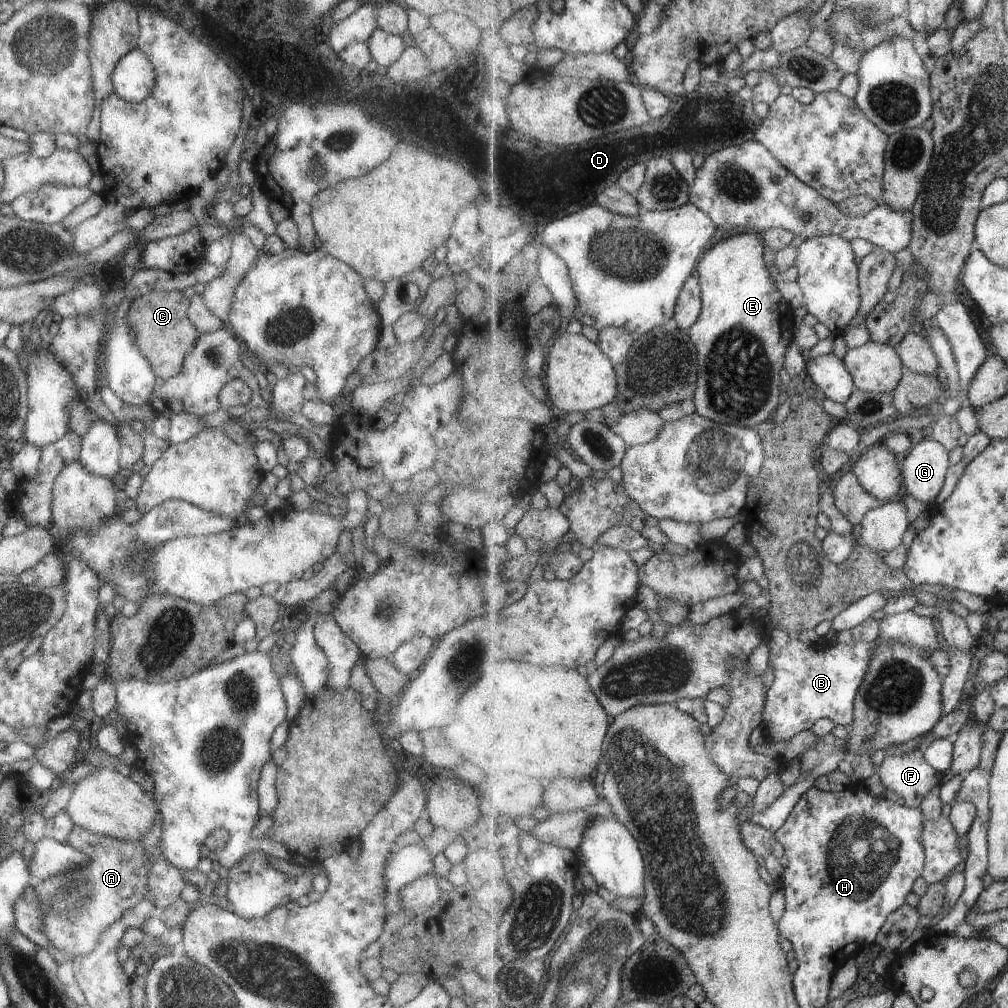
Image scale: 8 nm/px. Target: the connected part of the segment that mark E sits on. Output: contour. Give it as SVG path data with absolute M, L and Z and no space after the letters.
M743 232L727 237L706 252L696 271L701 286L702 314L688 330L690 336L693 336L693 342L697 344L701 372L697 394L693 398L697 414L717 423L739 424L754 429L772 419L782 404L784 394L781 370L786 367L787 354L796 331L790 317L794 310L771 280L763 246L760 235L755 232Z

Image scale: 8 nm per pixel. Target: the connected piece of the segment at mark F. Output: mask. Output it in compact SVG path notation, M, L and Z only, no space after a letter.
M923 749L885 756L877 773L882 784L894 791L909 808L919 808L923 798L939 784L938 771L929 765Z

